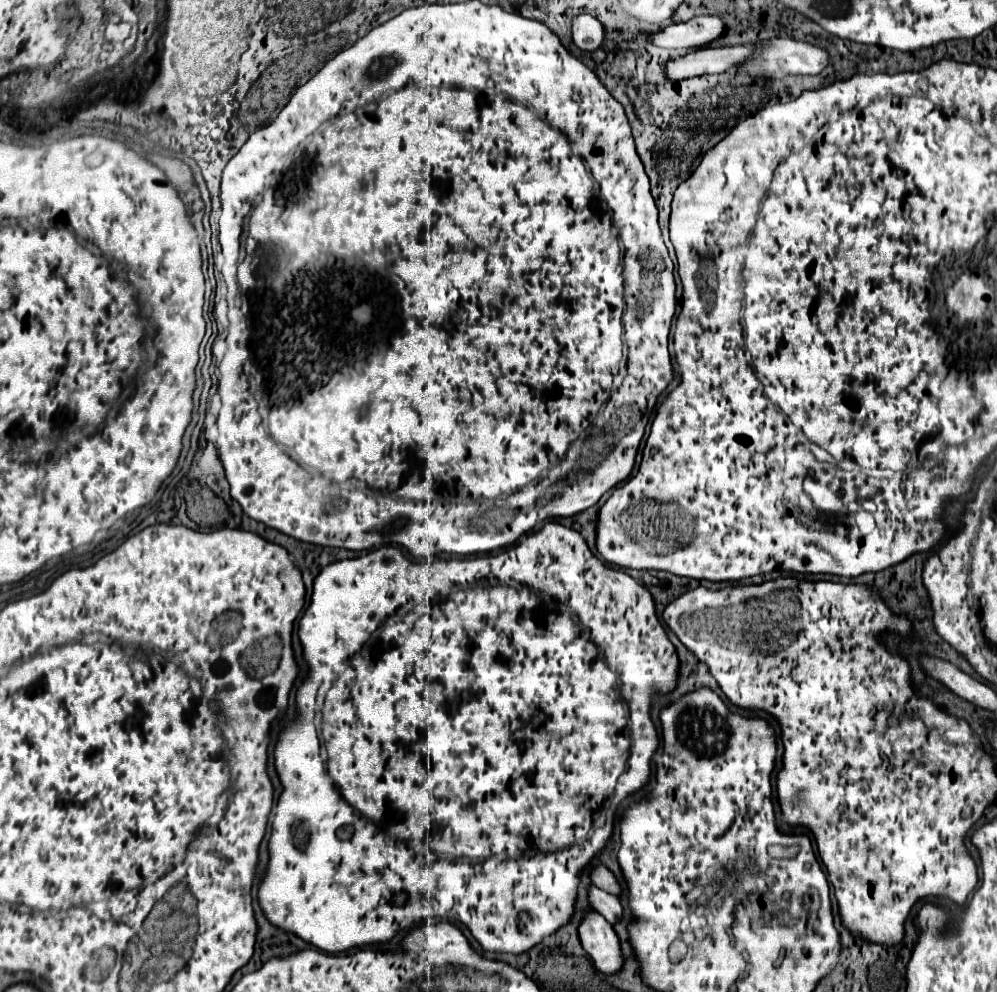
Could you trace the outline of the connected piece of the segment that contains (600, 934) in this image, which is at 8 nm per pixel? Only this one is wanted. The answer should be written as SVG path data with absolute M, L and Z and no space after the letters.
M596 911L588 913L580 927L580 941L584 951L592 957L596 969L604 975L620 973L624 965L624 953L620 947L620 939L614 931L614 927Z

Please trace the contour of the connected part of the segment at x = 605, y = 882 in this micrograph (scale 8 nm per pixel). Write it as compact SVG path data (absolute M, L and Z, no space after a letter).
M596 865L596 867L594 867L594 871L592 871L592 881L594 881L594 885L596 885L598 889L604 889L606 893L612 893L612 895L616 895L616 897L622 895L622 885L620 885L620 881L618 881L616 875L614 875L610 869L606 869L604 865Z

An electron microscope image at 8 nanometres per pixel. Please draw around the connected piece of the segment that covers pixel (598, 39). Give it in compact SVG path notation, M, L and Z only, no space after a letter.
M578 15L572 23L572 39L582 51L596 51L604 43L604 25L592 15Z

